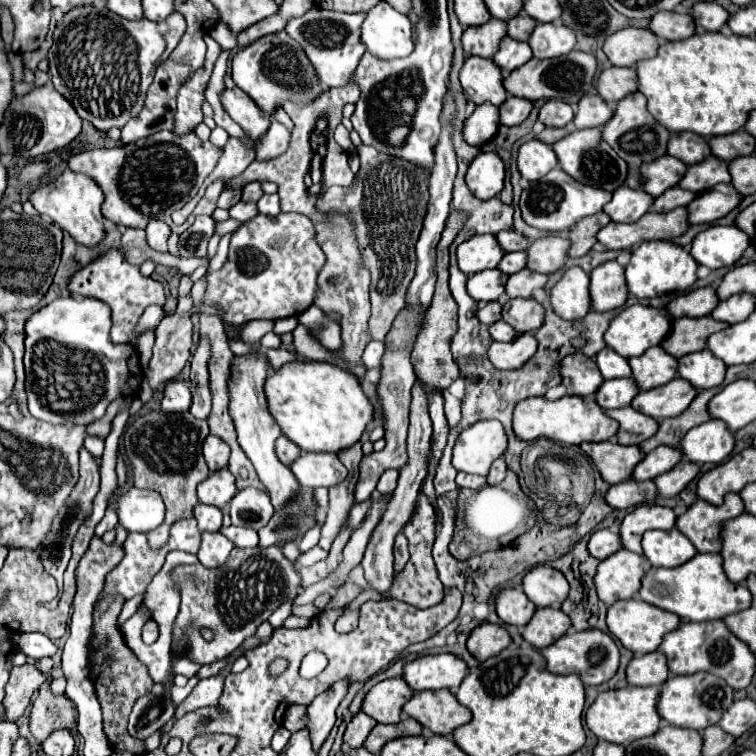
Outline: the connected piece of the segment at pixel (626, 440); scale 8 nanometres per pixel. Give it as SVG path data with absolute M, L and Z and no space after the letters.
M631 406L619 410L607 410L607 416L615 418L621 424L617 432L619 444L641 444L643 440L651 438L659 428L655 418L641 414Z

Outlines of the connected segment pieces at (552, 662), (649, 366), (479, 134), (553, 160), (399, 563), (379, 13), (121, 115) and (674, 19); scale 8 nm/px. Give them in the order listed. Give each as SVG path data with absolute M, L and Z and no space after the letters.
M581 630L581 632L567 632L555 644L541 650L543 658L547 660L547 668L553 674L579 674L585 686L597 686L611 680L619 666L619 650L617 644L601 630Z
M653 346L645 354L629 360L633 378L641 390L651 390L673 380L677 376L677 362L679 360L663 352L661 346Z
M481 104L465 120L463 138L471 146L483 146L497 134L497 128L499 128L499 108L493 104Z
M529 140L519 148L517 166L523 178L539 180L559 164L553 148L541 140Z
M403 534L397 536L394 543L394 571L399 572L409 560L409 552L407 552L407 538Z
M379 2L367 12L361 26L361 40L381 60L409 56L413 48L411 22L405 14L391 8L391 4Z
M77 6L69 10L63 16L63 22L53 32L53 44L47 56L53 86L61 92L61 96L65 96L73 104L77 114L83 120L91 122L99 132L107 132L113 126L123 128L123 124L127 124L133 116L137 116L143 110L145 92L153 82L157 66L171 54L171 48L175 48L175 44L187 30L187 24L180 13L174 12L174 19L178 19L178 22L151 22L147 18L129 22L113 14L105 6Z
M657 12L651 20L651 32L663 42L685 40L695 34L695 22L691 14L679 12Z

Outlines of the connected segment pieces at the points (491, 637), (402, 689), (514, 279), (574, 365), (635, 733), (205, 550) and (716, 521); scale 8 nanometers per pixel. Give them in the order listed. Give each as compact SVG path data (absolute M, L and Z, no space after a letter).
M483 622L481 626L477 626L471 634L469 634L469 640L467 640L467 650L479 660L487 660L495 654L499 654L501 650L505 650L511 642L511 636L509 632L499 626L499 624L489 624L489 622Z
M389 678L367 692L363 712L381 724L397 724L401 720L401 708L411 696L413 690L403 678Z
M523 268L517 274L509 276L507 282L507 296L509 298L529 298L533 290L543 288L547 284L547 276L539 272L531 272L529 268Z
M581 352L563 358L561 378L567 388L567 394L577 394L577 396L591 396L603 384L603 376L599 376L595 360L583 356Z
M627 686L619 690L607 690L597 696L597 700L587 710L587 726L599 738L607 742L615 742L621 746L631 744L633 740L641 740L651 736L661 726L661 716L657 714L657 700L661 688L659 686Z
M205 532L197 556L205 568L217 568L223 564L223 560L227 560L231 550L233 550L233 542L227 540L221 532Z
M727 494L721 506L713 506L705 500L697 500L689 510L677 518L677 528L693 542L697 552L719 552L721 550L721 528L723 522L737 518L745 512L739 494Z

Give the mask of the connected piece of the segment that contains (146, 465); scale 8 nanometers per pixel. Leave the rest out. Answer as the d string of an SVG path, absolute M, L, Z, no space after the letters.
M147 412L141 418L133 418L123 432L125 456L131 464L135 488L149 488L161 494L167 516L165 522L147 534L151 548L159 548L169 538L169 528L173 522L191 518L197 500L197 484L209 478L209 468L203 460L201 446L209 436L207 420L197 420L189 412L185 414L163 414L163 412Z

